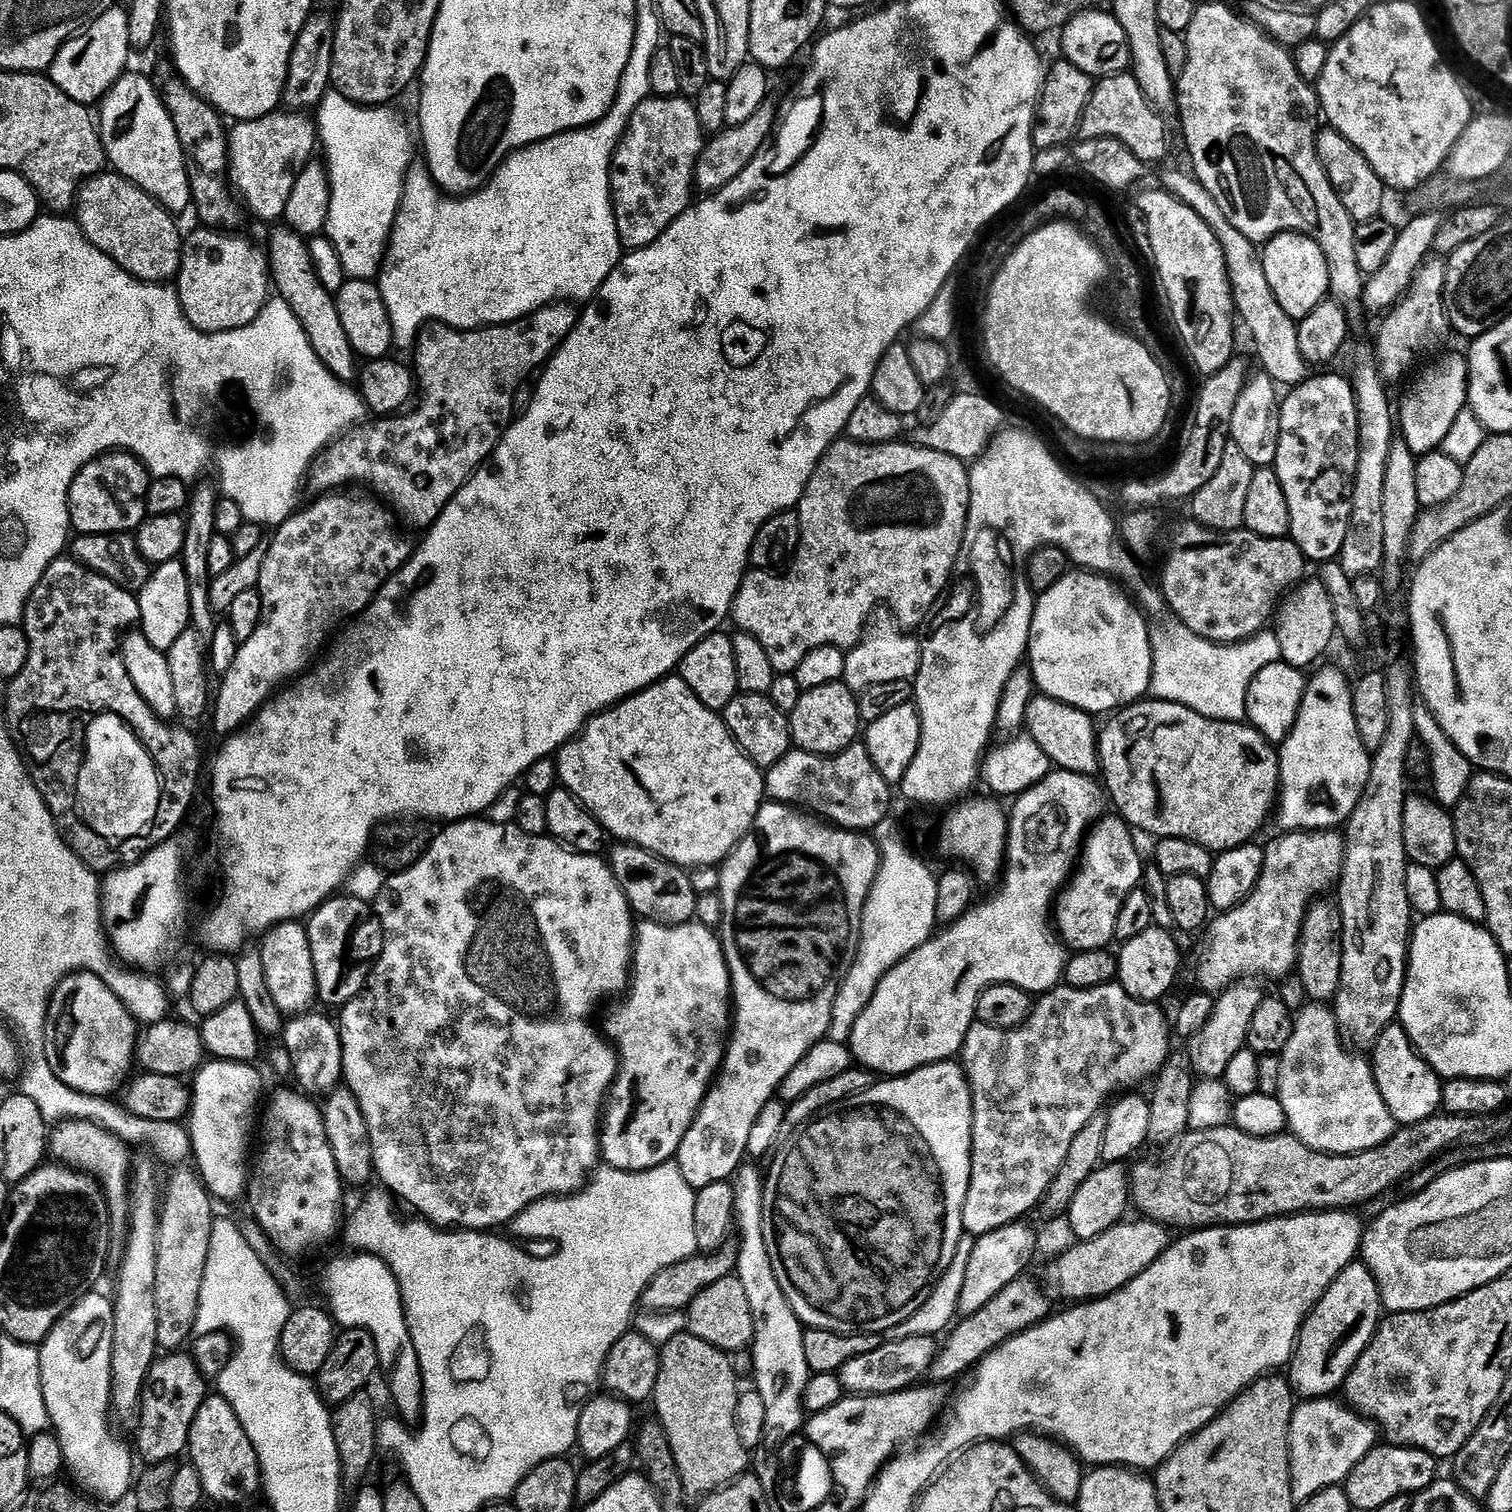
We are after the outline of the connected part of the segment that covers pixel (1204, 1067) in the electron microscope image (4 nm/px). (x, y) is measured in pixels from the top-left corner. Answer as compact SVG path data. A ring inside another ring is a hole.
M1240 982L1219 993L1210 1022L1206 1022L1206 1026L1202 1026L1198 1035L1187 1041L1188 1059L1186 1060L1197 1077L1205 1080L1221 1079L1226 1066L1230 1066L1234 1054L1238 1054L1247 1045L1250 1018L1254 1018L1254 1010L1258 1010L1262 999L1262 992L1251 988L1250 985L1251 983L1248 982Z

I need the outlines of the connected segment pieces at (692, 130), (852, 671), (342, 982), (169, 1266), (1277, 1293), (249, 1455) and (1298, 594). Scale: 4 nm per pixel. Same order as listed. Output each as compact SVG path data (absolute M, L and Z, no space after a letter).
M652 96L634 110L624 136L612 156L612 213L618 226L620 247L635 250L650 246L694 203L696 163L706 143L706 133L698 122L696 105L680 96Z
M877 619L860 637L860 641L847 649L846 670L842 683L851 692L859 694L865 692L870 686L882 686L882 682L916 679L920 669L920 640L901 628L895 619L887 619L880 621Z
M336 894L307 917L310 954L314 954L316 994L321 1005L329 1004L333 1010L339 1010L363 990L369 969L360 964L352 964L352 956L348 951L352 948L352 935L367 922L368 916L370 920L369 901L359 900L351 894Z
M184 1166L168 1180L168 1193L162 1196L162 1207L158 1212L156 1234L156 1277L154 1278L154 1318L158 1326L157 1349L171 1354L185 1347L184 1343L193 1335L195 1318L199 1310L199 1292L202 1290L203 1271L206 1270L210 1247L213 1197L205 1184L191 1167Z
M1352 1210L1305 1212L1294 1216L1278 1216L1274 1220L1263 1220L1260 1224L1237 1224L1192 1230L1181 1235L1184 1236L1181 1240L1173 1239L1168 1249L1125 1288L1111 1292L1109 1296L1102 1296L1098 1300L1077 1303L1061 1316L1049 1315L1041 1324L1035 1324L1030 1330L1018 1333L980 1361L974 1372L976 1381L957 1400L956 1409L953 1410L948 1425L939 1437L944 1441L944 1448L954 1448L959 1454L964 1449L971 1448L973 1444L1004 1442L1018 1432L1035 1430L1063 1442L1088 1466L1123 1466L1133 1470L1159 1468L1179 1444L1183 1444L1195 1432L1206 1427L1255 1380L1290 1364L1302 1323L1326 1294L1327 1288L1338 1278L1342 1269L1353 1263L1361 1251L1366 1228L1363 1223L1360 1225L1356 1215L1357 1213Z
M218 1394L204 1397L202 1406L190 1426L190 1438L186 1449L187 1459L196 1468L204 1487L205 1497L216 1504L238 1504L248 1495L262 1488L258 1454L234 1414L234 1406Z
M1308 578L1291 589L1281 601L1274 618L1274 631L1279 642L1283 663L1304 670L1314 663L1336 638L1333 602L1325 584L1318 578Z

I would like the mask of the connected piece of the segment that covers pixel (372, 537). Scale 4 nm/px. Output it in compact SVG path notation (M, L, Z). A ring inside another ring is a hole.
M348 494L321 495L309 508L301 507L294 511L285 524L275 529L273 536L276 537L272 544L270 540L267 545L268 553L262 562L258 585L262 598L262 622L258 622L258 630L237 647L230 670L222 673L221 680L224 681L220 684L220 693L214 696L210 721L220 738L240 731L277 690L295 681L321 655L320 647L329 643L328 635L365 612L384 583L408 563L414 548L392 528L393 517L379 503L376 505L370 500L355 500L344 495Z

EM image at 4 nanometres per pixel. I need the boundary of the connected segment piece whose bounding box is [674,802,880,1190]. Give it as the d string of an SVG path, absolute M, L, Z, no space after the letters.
M765 802L760 805L760 812L752 824L752 831L740 841L740 845L728 855L720 868L720 891L724 907L724 921L720 923L718 935L720 943L724 945L724 961L728 963L728 975L732 977L732 999L734 1001L734 1023L730 1028L730 1039L724 1054L724 1063L708 1090L708 1097L696 1115L696 1121L690 1126L686 1138L682 1138L680 1150L676 1153L675 1163L680 1165L682 1178L693 1190L704 1188L707 1184L731 1181L740 1171L748 1156L750 1130L754 1126L754 1118L762 1114L762 1106L777 1095L782 1081L794 1066L804 1057L815 1044L828 1035L828 1027L832 1021L832 1003L838 994L840 984L844 981L852 964L856 960L856 951L860 945L860 931L862 930L862 914L866 906L866 898L874 886L874 878L880 869L880 848L871 835L854 832L846 828L837 828L827 822L821 822L811 814L805 814L786 804Z

